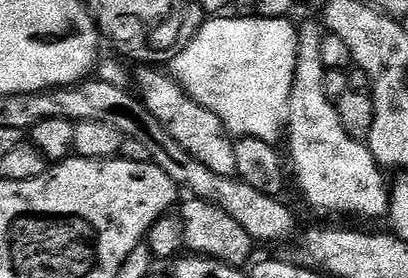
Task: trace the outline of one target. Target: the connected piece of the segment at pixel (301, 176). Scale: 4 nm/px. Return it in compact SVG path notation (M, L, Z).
M318 20L307 21L304 25L298 26L299 31L299 54L297 55L297 67L295 68L295 78L293 79L293 91L291 92L291 115L287 118L287 132L285 134L285 141L291 144L291 161L289 157L289 165L295 168L295 177L299 180L299 189L303 192L303 197L312 205L315 209L324 209L327 213L348 213L351 217L383 217L388 216L391 208L391 199L389 196L389 181L383 178L384 170L381 168L377 158L371 154L370 149L367 148L366 144L360 138L350 137L345 131L345 127L341 123L339 118L339 111L336 102L332 101L327 96L325 87L323 86L323 80L327 74L328 68L323 65L322 61L322 43L325 36L325 29Z

